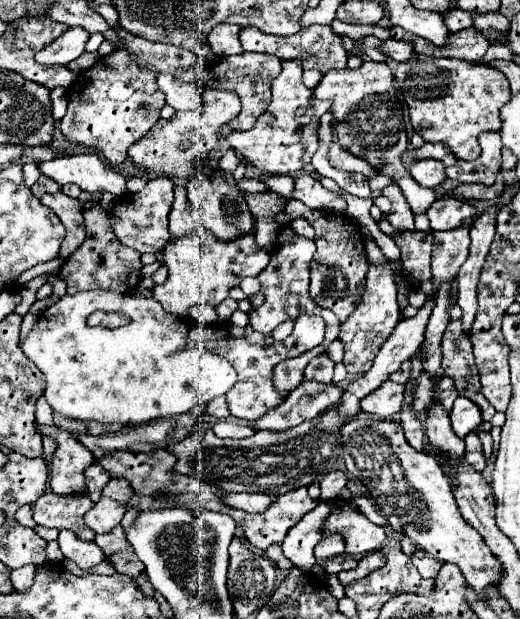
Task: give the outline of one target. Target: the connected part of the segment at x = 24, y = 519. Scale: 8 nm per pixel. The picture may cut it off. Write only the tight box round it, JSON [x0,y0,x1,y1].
[16,505,36,527]

